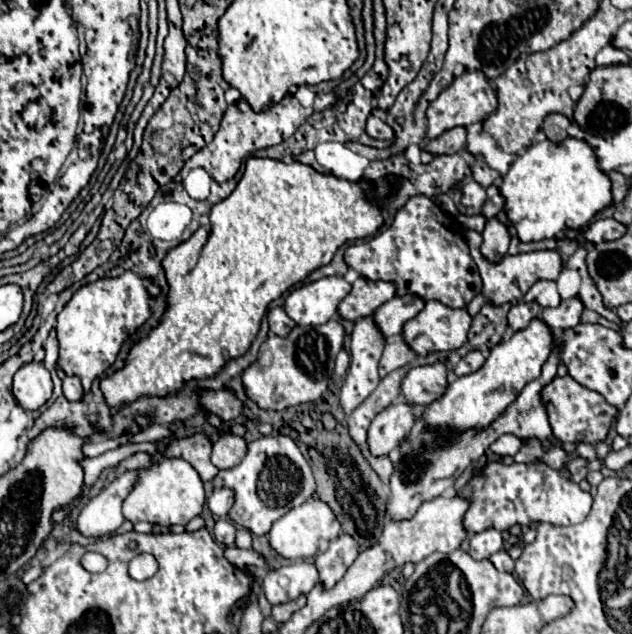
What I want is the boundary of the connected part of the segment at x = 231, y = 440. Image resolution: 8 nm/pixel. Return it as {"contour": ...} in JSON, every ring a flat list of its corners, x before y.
{"contour":[[222,435,212,449,212,463,218,469,232,469,236,467,248,453,248,443,244,437,238,435]]}

